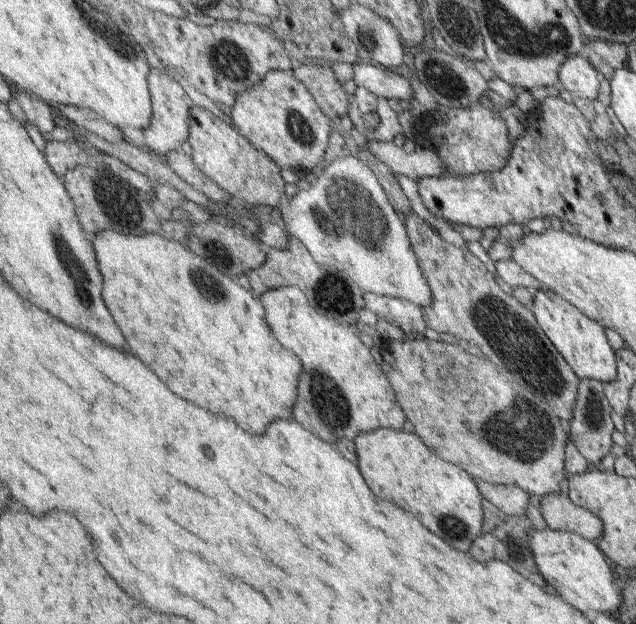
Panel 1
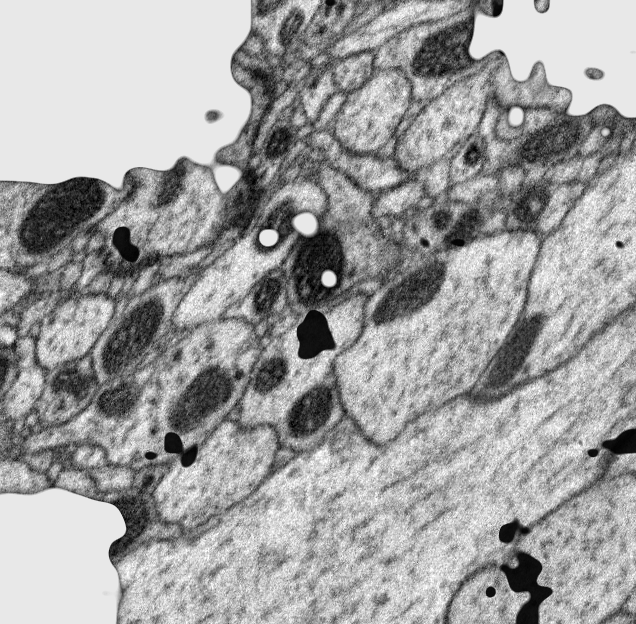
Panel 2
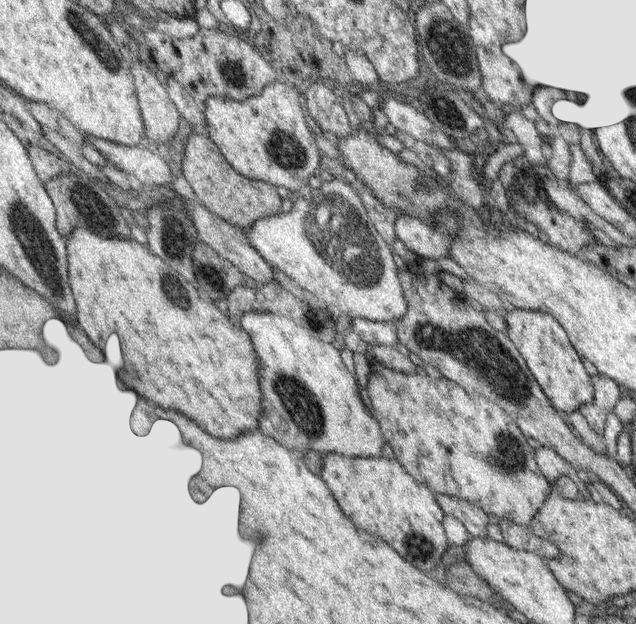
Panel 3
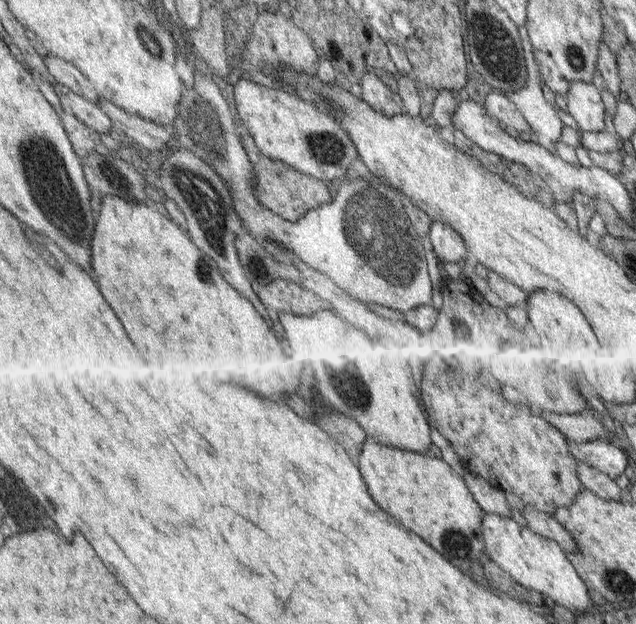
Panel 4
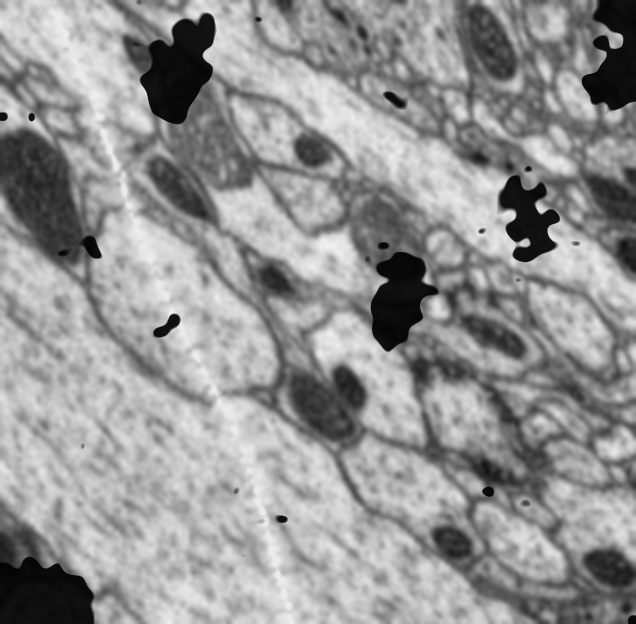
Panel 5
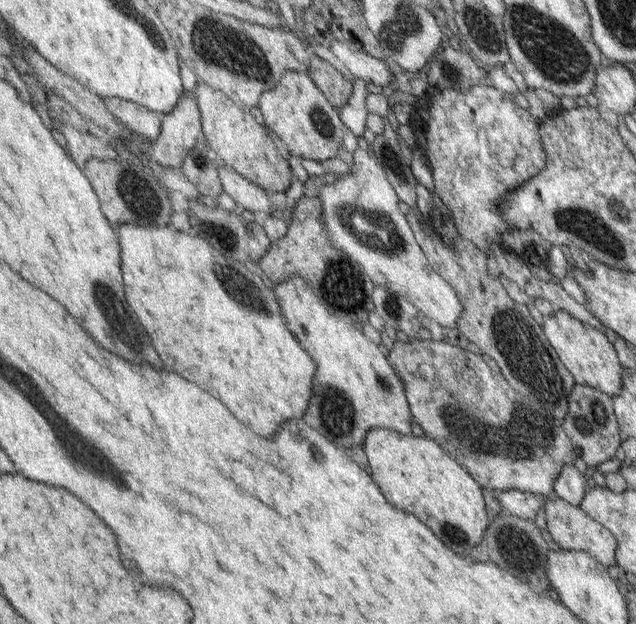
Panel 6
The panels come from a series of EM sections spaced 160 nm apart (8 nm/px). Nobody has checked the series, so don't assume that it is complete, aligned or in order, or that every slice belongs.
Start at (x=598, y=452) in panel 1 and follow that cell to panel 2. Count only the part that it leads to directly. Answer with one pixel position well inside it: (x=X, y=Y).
(x=69, y=388)

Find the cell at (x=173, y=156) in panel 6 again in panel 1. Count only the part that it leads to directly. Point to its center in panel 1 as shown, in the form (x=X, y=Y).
(x=172, y=124)

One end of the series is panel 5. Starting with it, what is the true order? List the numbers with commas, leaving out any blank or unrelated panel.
5, 4, 3, 1, 6, 2

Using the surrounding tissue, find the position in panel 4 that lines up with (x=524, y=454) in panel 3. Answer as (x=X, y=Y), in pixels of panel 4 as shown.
(x=562, y=445)

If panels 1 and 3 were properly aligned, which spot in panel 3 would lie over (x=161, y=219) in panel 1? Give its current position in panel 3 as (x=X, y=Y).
(x=136, y=228)

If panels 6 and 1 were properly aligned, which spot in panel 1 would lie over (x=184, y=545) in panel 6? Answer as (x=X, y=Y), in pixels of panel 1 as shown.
(x=181, y=550)

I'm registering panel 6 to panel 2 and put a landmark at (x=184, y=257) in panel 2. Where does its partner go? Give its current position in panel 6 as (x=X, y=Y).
(x=472, y=269)

